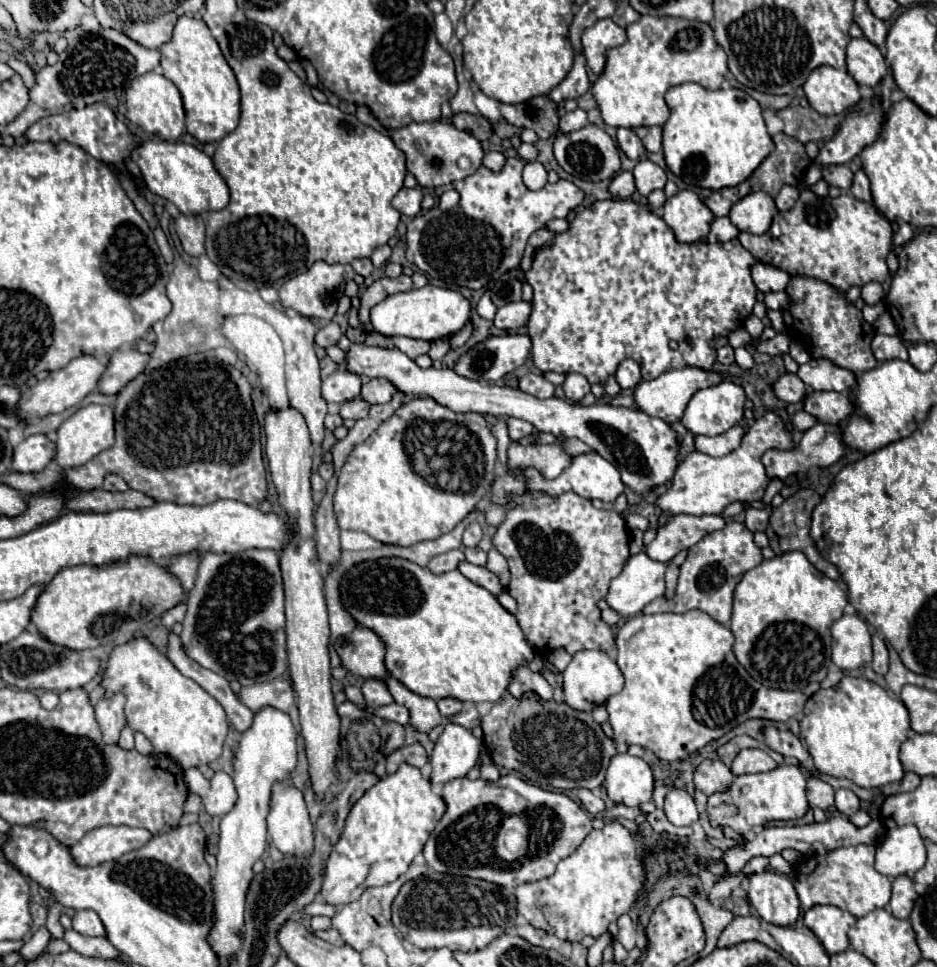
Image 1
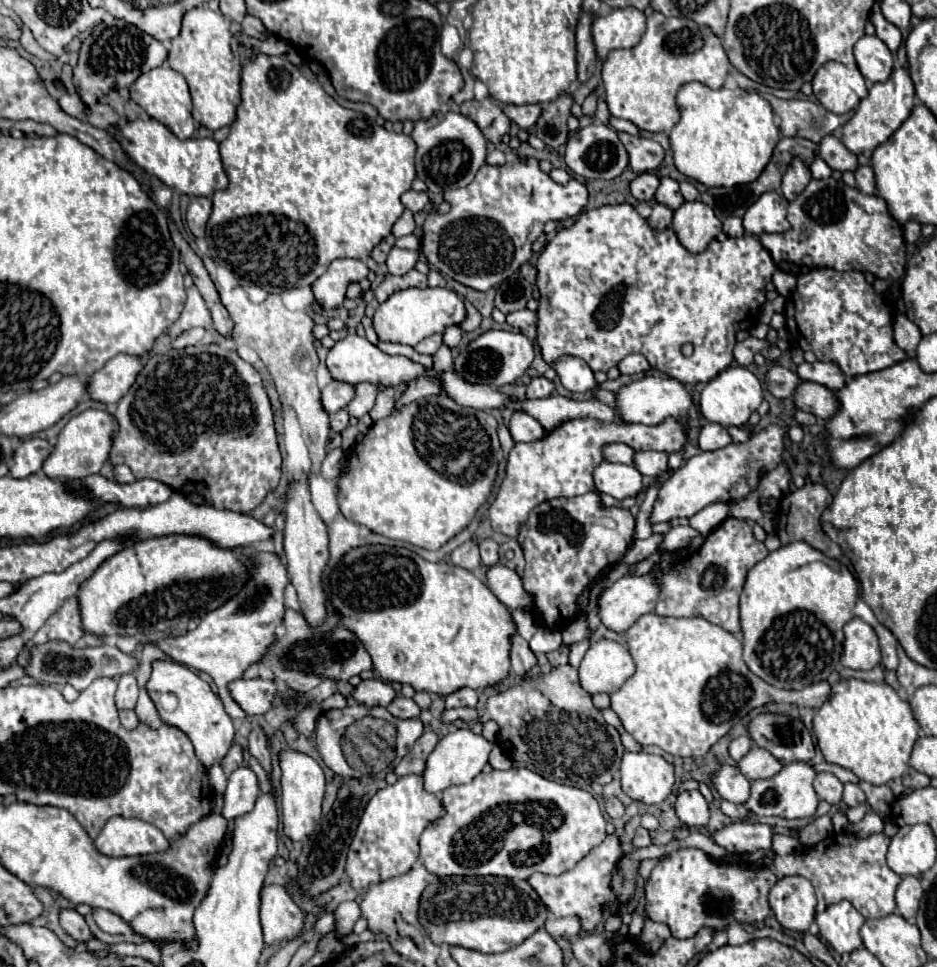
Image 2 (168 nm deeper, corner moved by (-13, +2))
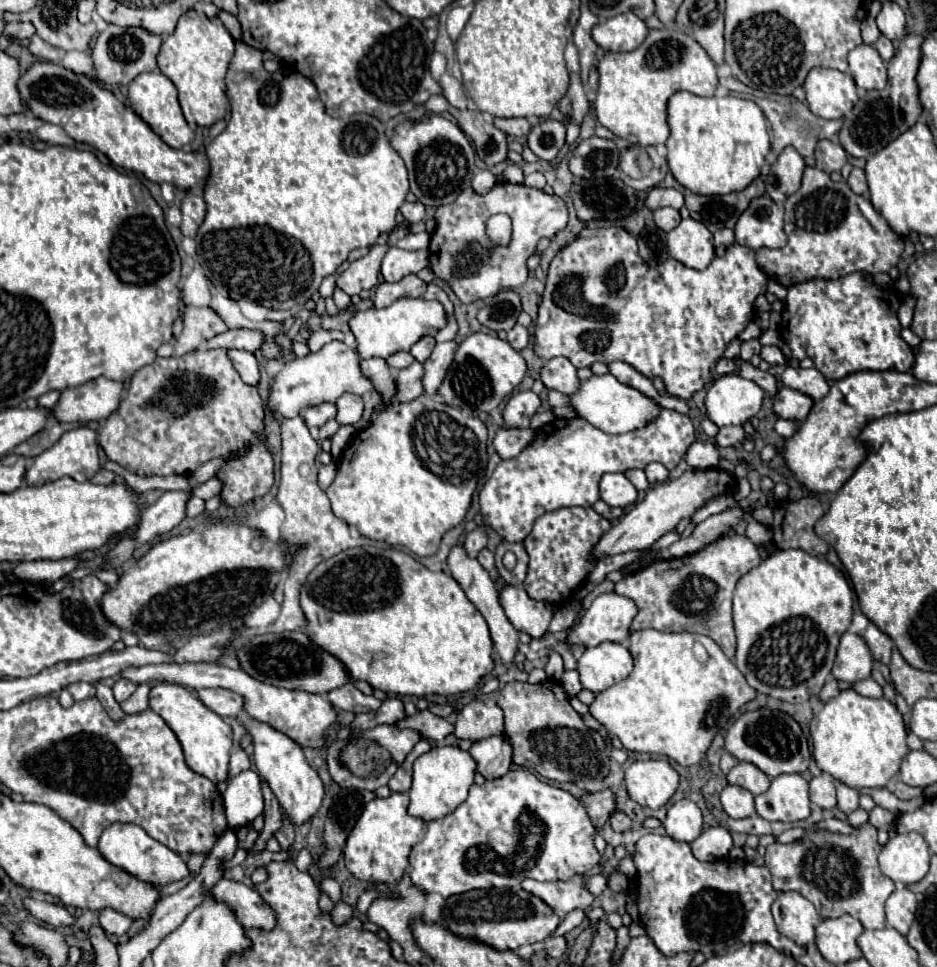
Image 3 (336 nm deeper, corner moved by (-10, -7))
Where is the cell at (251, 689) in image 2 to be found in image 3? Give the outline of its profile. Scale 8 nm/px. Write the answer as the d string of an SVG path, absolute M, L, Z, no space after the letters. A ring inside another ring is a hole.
M199 689L197 697L221 717L239 717L245 711L245 701L239 693L227 689Z

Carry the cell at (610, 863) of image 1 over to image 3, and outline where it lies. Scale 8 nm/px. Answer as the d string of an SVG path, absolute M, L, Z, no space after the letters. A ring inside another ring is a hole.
M575 875L569 881L541 883L535 879L525 879L523 889L543 899L557 915L567 915L573 909L589 909L593 903L593 893L585 887L585 877Z

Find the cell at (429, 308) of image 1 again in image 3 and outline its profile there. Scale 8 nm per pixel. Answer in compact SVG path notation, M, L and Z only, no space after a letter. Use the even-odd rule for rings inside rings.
M397 299L389 307L383 309L367 309L359 311L351 321L351 331L357 337L357 351L361 359L367 357L389 357L397 351L409 351L421 337L431 335L435 337L439 329L447 325L445 307L439 301L427 299Z

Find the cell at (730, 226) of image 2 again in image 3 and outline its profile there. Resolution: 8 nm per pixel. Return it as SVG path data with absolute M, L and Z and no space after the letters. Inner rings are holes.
M717 229L717 231L713 233L713 237L715 237L715 245L725 245L725 247L729 247L729 245L735 243L735 233L733 233L733 229Z

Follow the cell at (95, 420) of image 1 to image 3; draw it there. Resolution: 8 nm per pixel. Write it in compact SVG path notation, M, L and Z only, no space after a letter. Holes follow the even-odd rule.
M85 425L71 429L61 435L61 439L41 455L37 455L25 475L27 485L39 485L39 481L55 481L59 477L71 477L79 483L91 481L91 477L99 471L99 445L97 445L97 433Z

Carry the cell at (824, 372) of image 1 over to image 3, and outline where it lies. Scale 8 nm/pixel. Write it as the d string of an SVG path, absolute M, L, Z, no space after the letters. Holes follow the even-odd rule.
M787 367L785 373L781 375L781 383L791 387L791 389L797 389L797 391L809 395L809 397L813 397L815 401L823 399L827 395L827 391L829 391L827 379L815 367L811 367L811 369Z

